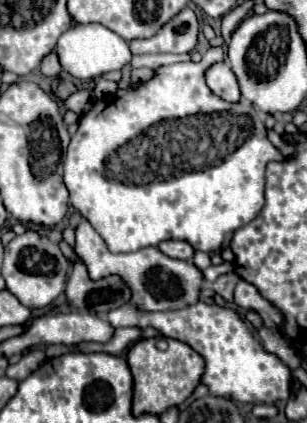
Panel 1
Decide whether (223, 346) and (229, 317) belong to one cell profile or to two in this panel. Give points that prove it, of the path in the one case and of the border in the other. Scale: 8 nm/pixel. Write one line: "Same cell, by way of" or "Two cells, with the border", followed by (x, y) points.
Same cell, by way of (222, 343)

